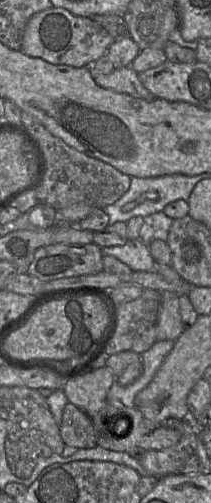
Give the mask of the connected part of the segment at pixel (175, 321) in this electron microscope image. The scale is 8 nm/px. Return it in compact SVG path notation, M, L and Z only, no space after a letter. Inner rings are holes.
M170 291L161 292L156 341L175 341L185 329L180 316L179 295Z

